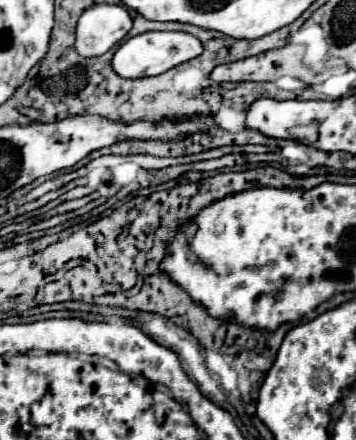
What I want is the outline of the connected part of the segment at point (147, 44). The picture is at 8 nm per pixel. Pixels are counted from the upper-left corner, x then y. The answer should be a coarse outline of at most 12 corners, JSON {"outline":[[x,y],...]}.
{"outline":[[143,32],[111,68],[123,78],[167,72],[203,52],[185,32]]}

